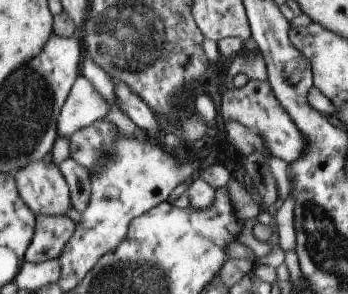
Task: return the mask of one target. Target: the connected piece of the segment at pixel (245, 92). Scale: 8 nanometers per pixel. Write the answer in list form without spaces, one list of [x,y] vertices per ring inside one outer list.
[[[249,80],[244,88],[227,90],[222,84],[222,114],[224,121],[230,119],[238,121],[249,128],[258,128],[258,134],[264,137],[271,154],[290,165],[299,160],[308,149],[308,139],[300,132],[298,126],[294,125],[288,112],[278,103],[273,96],[272,88],[267,81]]]

